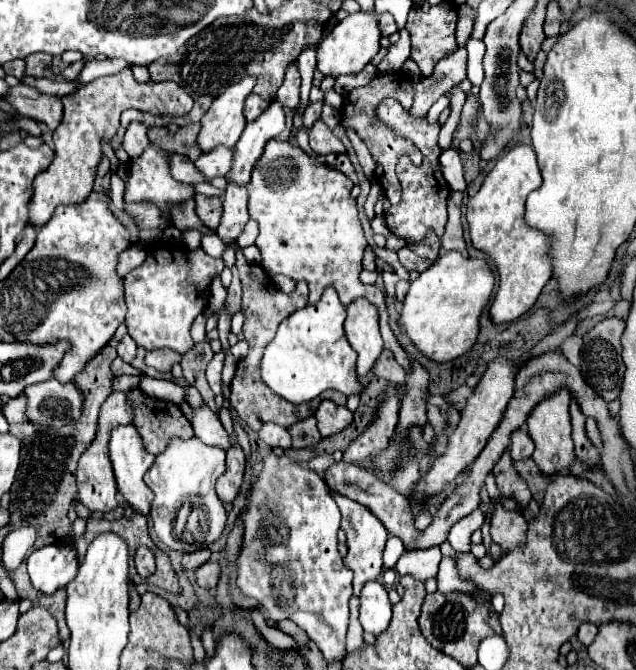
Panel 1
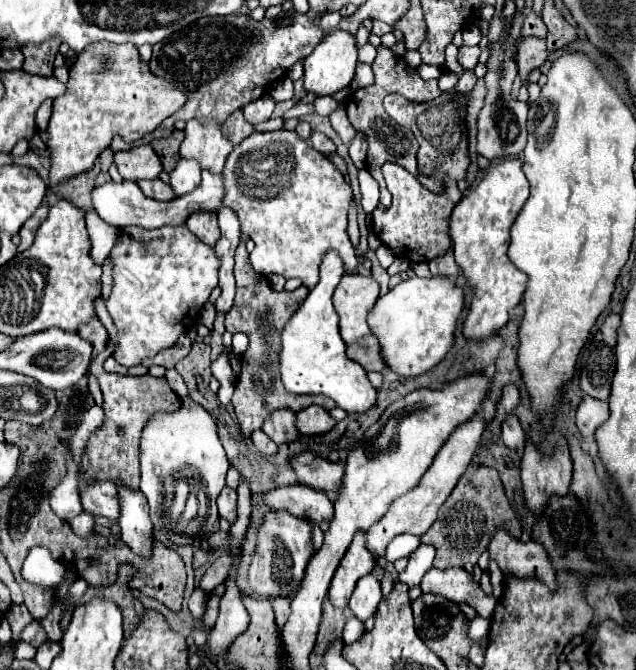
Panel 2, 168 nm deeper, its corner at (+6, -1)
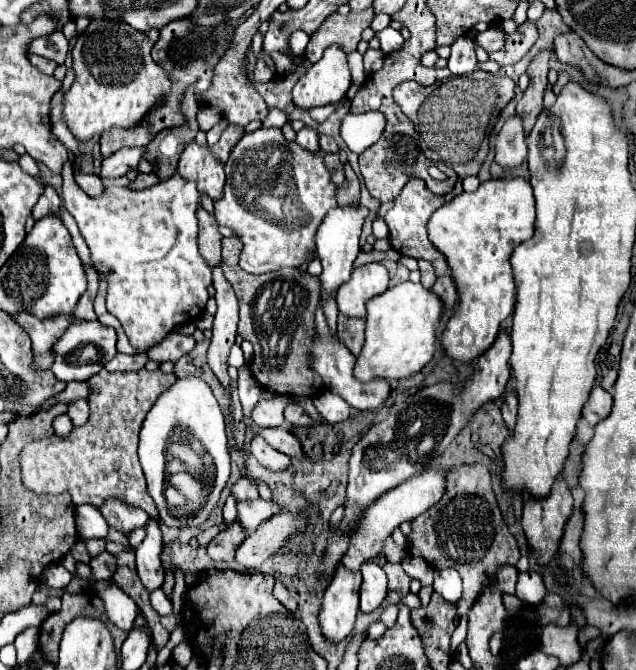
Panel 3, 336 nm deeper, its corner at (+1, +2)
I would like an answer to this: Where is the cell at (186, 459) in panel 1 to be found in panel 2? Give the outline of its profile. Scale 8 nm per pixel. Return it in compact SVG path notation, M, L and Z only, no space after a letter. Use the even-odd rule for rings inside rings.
M197 402L185 404L175 412L157 412L149 422L145 424L141 432L141 454L139 454L139 468L141 468L141 492L149 500L151 506L151 520L155 522L155 528L163 530L165 536L175 544L199 544L211 534L213 524L217 522L217 496L225 486L225 476L229 470L229 460L225 456L223 444L217 434L217 420ZM193 470L201 476L201 486L209 498L207 510L203 516L199 514L199 526L187 524L185 528L173 528L169 522L169 508L165 506L165 480L169 480L173 474Z

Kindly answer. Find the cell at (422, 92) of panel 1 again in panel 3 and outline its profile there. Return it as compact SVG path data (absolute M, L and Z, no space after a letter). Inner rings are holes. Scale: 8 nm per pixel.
M490 27L488 31L484 31L484 33L480 33L480 35L476 37L476 45L482 47L486 53L492 53L492 51L502 49L504 37L506 37L506 33L500 33L500 31L496 31L496 29Z

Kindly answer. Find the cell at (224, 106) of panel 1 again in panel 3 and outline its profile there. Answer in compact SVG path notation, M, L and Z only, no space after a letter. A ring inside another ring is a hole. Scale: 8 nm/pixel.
M196 141L188 143L180 157L178 173L186 179L198 181L198 191L210 195L212 199L222 197L224 165L220 159L214 159L208 145L198 145Z

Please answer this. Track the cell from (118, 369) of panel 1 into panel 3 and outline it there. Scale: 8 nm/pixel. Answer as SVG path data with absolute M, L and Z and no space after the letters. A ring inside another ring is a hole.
M116 353L114 359L110 359L106 363L108 371L140 371L144 369L144 365L148 363L148 355L140 353L140 355L122 355Z

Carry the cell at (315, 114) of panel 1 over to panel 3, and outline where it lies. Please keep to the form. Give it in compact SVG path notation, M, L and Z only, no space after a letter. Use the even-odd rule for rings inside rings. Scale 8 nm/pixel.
M304 127L302 131L298 131L296 143L300 143L302 147L306 147L308 151L318 151L318 131L312 127Z

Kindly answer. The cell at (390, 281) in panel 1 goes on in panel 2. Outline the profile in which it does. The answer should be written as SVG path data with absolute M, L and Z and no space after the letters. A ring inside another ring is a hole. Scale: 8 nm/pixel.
M384 244L378 247L376 250L376 256L384 269L388 269L395 260L393 251L390 248L387 248Z

